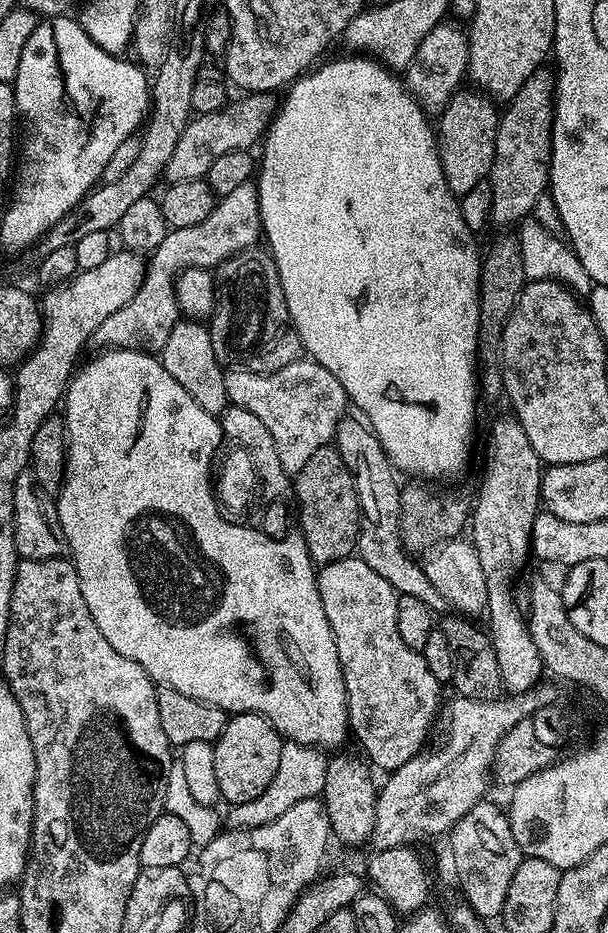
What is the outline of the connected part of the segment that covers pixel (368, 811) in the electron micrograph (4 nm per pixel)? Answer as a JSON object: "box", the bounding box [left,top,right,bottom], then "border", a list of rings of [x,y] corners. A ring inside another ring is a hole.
{"box":[322,752,378,848],"border":[[[343,752],[328,756],[326,786],[322,793],[322,799],[326,806],[326,814],[330,818],[332,836],[335,839],[340,839],[342,843],[356,848],[359,844],[367,845],[374,834],[378,784],[377,781],[372,781],[373,769],[367,759]]]}

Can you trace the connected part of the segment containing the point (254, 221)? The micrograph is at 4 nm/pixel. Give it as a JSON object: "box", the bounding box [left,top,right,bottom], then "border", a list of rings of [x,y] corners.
{"box":[91,183,261,354],"border":[[[255,183],[243,184],[238,186],[238,190],[233,190],[231,194],[219,197],[215,210],[206,214],[206,218],[202,218],[202,222],[198,222],[198,226],[182,226],[166,232],[161,244],[147,257],[144,281],[138,294],[134,294],[134,298],[130,298],[130,302],[126,302],[126,306],[120,307],[115,314],[110,314],[110,318],[102,321],[102,326],[98,326],[98,330],[94,330],[91,343],[97,344],[97,349],[100,350],[130,348],[149,354],[159,353],[160,349],[166,346],[166,338],[170,338],[170,330],[174,330],[176,321],[181,319],[176,301],[176,279],[180,276],[180,272],[187,268],[215,269],[216,265],[224,260],[229,260],[235,252],[251,249],[255,245],[252,243],[256,239],[259,241],[261,236],[260,207]]]}

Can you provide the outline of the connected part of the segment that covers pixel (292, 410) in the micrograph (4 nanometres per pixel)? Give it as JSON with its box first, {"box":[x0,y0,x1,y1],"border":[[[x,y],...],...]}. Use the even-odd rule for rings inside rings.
{"box":[224,358,350,474],"border":[[[311,358],[295,360],[273,372],[254,372],[243,366],[232,366],[225,371],[224,381],[229,401],[242,406],[242,410],[250,410],[250,414],[255,414],[266,425],[266,430],[270,430],[270,438],[274,438],[274,446],[278,446],[278,458],[282,458],[282,466],[288,474],[300,472],[314,450],[327,448],[333,443],[336,428],[345,419],[347,412],[344,411],[350,408],[342,382],[338,382],[338,378],[334,378],[326,366]]]}

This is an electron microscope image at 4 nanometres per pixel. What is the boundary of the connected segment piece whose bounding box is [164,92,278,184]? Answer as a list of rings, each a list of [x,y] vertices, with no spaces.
[[[249,92],[239,98],[241,100],[233,99],[221,112],[195,115],[189,120],[182,137],[178,138],[178,143],[174,146],[173,155],[167,162],[164,171],[167,183],[177,184],[205,179],[214,158],[234,150],[248,150],[253,147],[251,144],[261,143],[264,133],[278,111],[277,97],[270,92]]]

